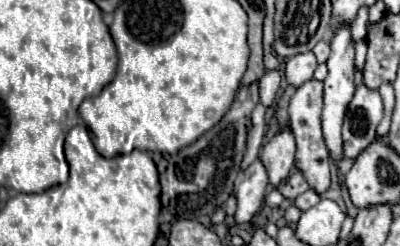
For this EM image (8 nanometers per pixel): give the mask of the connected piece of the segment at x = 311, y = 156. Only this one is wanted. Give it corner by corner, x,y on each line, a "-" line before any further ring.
310,79
290,99
290,127
296,137
296,167
304,171
310,187
318,193
324,193
330,187
330,163
326,153
326,143
322,141
322,81

